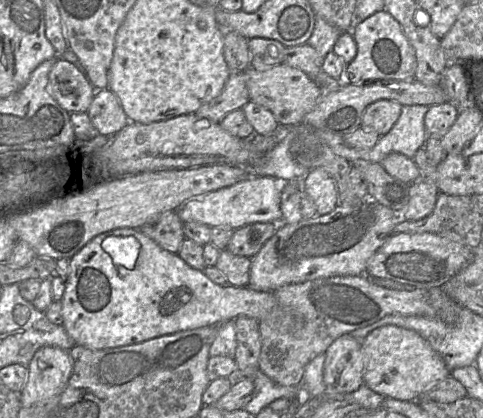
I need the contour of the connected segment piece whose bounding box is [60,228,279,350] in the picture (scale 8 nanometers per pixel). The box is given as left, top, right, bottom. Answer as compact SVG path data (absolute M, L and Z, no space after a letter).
M118 228L102 233L70 259L60 302L62 325L66 332L75 345L91 350L126 346L178 331L219 325L238 316L260 320L279 306L271 291L215 284L203 271L189 266L178 254L163 249L140 230L133 228Z

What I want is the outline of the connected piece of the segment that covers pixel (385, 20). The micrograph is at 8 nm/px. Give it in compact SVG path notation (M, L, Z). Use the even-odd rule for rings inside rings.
M379 11L356 23L350 31L357 46L355 58L346 65L346 83L364 85L376 81L408 80L415 77L417 61L414 48L401 25L387 11Z

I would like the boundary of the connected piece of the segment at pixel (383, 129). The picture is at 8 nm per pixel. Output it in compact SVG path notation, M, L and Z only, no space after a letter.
M377 100L366 107L361 127L383 136L392 129L400 117L402 107L400 103L393 100Z

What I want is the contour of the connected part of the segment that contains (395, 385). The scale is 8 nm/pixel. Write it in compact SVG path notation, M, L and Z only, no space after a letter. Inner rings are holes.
M385 325L371 331L360 342L364 356L364 384L384 397L417 401L425 389L451 374L441 355L416 331Z

